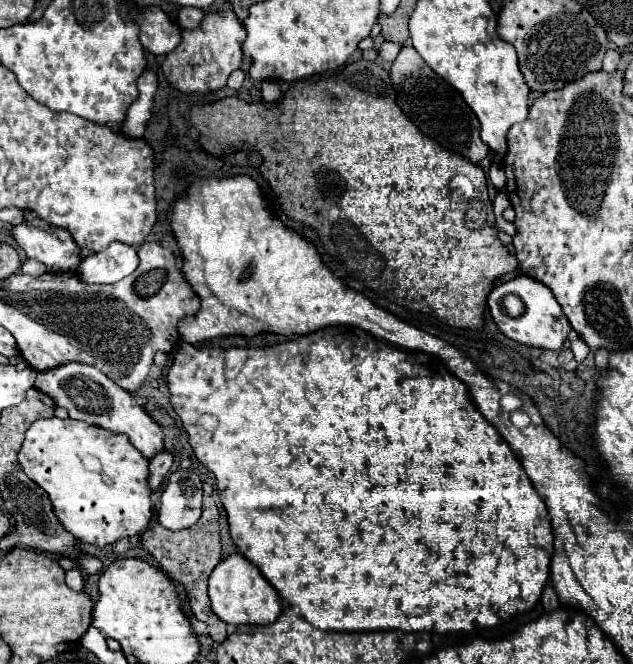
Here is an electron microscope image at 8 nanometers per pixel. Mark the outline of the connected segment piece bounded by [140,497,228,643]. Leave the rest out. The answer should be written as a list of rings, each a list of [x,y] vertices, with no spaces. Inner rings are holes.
[[[212,497],[204,499],[202,517],[192,527],[182,529],[182,531],[170,531],[166,527],[162,527],[160,523],[154,523],[152,527],[146,529],[146,533],[142,535],[140,541],[142,541],[142,549],[148,551],[158,563],[162,563],[162,569],[172,579],[176,579],[178,583],[184,585],[192,613],[196,615],[196,619],[200,619],[208,627],[212,627],[212,639],[222,643],[228,637],[226,625],[212,613],[210,601],[208,601],[208,577],[222,559],[220,557],[220,533],[218,533],[218,507],[216,507],[214,499]]]

